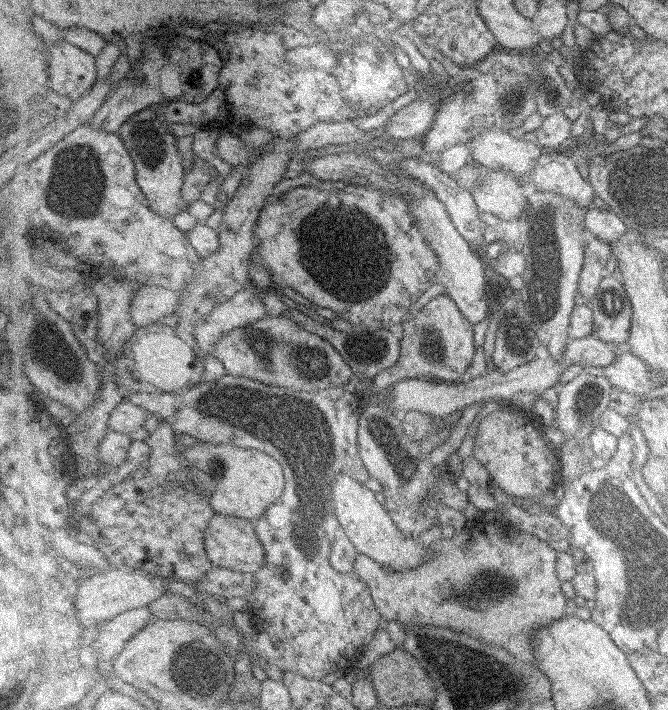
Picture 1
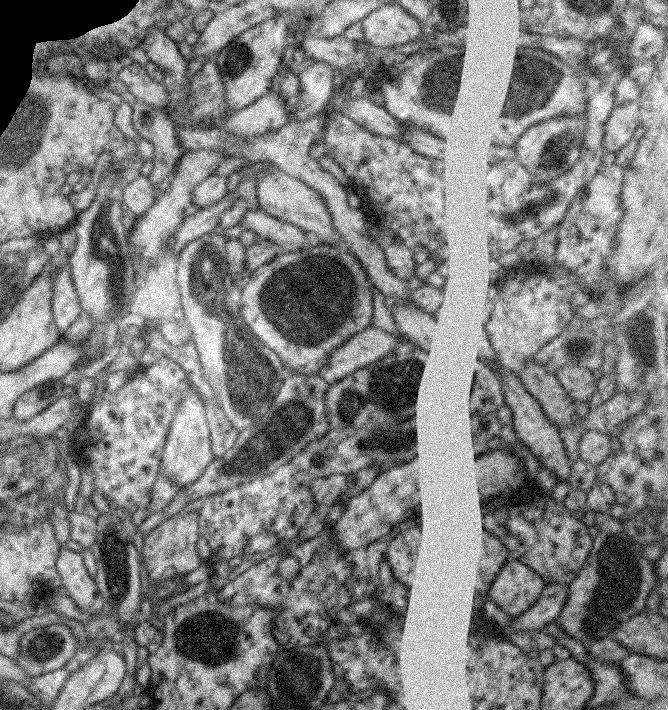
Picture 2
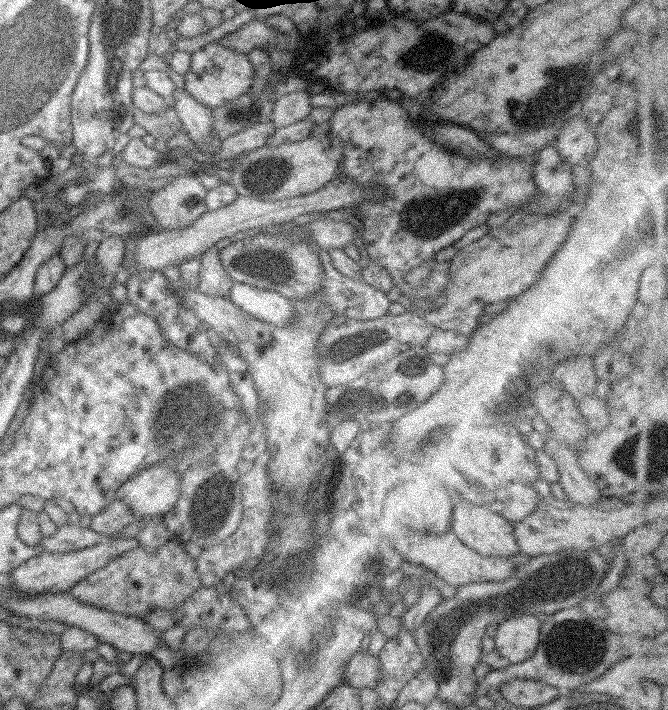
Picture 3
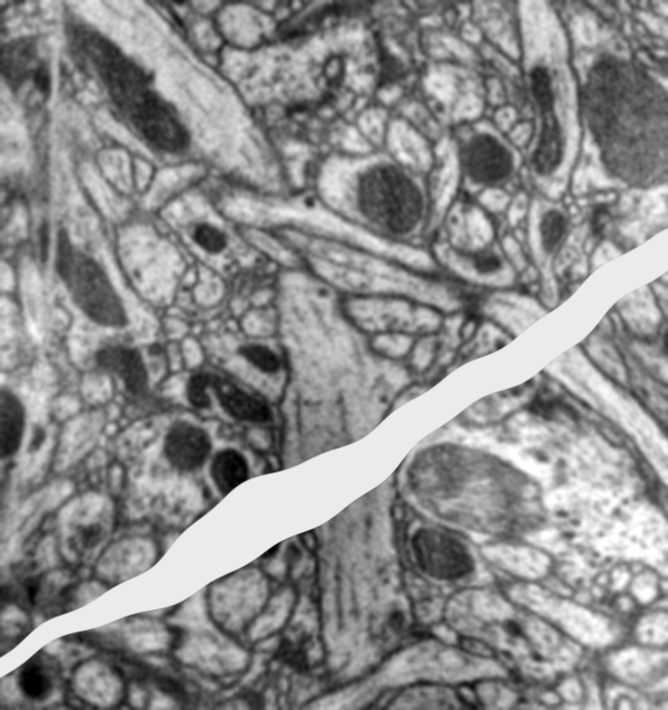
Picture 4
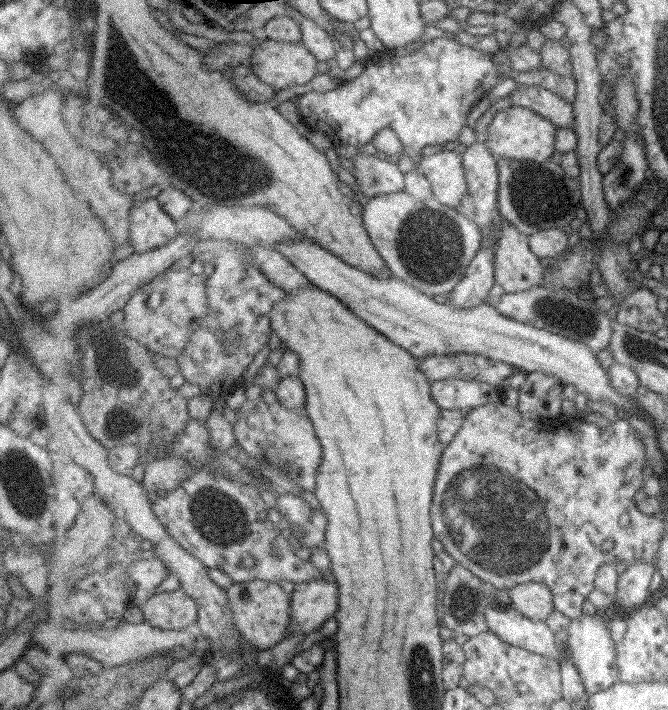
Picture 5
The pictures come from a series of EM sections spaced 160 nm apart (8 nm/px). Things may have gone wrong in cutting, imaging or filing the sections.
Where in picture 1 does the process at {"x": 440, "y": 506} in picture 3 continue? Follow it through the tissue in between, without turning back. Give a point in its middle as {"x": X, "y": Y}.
{"x": 247, "y": 481}

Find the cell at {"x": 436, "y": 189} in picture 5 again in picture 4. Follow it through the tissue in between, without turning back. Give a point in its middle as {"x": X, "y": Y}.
{"x": 407, "y": 145}

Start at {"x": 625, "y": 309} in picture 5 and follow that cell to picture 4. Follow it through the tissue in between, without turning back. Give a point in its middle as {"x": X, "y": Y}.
{"x": 569, "y": 262}

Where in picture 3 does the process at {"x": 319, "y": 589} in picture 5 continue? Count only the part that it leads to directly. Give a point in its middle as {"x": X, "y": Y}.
{"x": 451, "y": 561}

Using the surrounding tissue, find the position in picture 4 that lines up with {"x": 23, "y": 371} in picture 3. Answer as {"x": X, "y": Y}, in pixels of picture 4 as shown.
{"x": 662, "y": 471}

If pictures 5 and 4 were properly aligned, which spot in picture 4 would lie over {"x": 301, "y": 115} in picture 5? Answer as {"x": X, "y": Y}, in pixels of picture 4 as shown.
{"x": 245, "y": 74}

